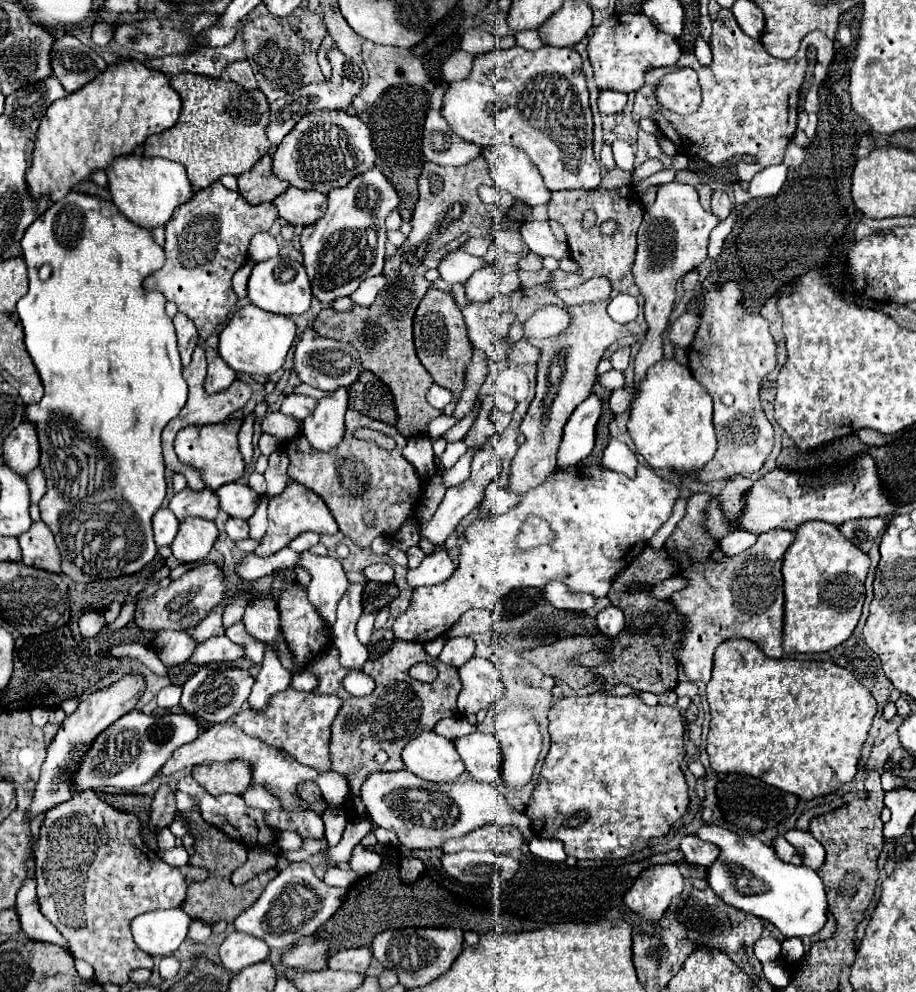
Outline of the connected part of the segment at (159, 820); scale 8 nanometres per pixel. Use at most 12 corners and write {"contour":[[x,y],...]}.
{"contour":[[163,784],[151,802],[149,828],[157,832],[175,818],[175,796]]}

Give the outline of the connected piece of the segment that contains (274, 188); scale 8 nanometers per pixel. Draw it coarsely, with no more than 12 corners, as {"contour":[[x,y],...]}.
{"contour":[[263,156],[237,176],[249,204],[273,202],[289,184],[275,178]]}

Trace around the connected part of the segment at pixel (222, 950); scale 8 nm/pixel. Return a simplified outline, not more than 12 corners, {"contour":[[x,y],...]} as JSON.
{"contour":[[231,932],[219,946],[223,968],[239,970],[267,960],[267,944]]}

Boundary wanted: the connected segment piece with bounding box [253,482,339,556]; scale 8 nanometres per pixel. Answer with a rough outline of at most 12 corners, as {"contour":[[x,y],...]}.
{"contour":[[287,482],[267,498],[269,528],[253,552],[271,556],[303,532],[337,534],[329,508]]}

